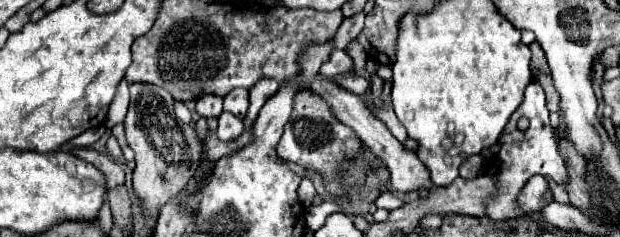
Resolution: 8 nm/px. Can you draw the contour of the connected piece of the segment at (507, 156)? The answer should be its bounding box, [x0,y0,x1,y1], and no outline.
[485,81,569,221]

